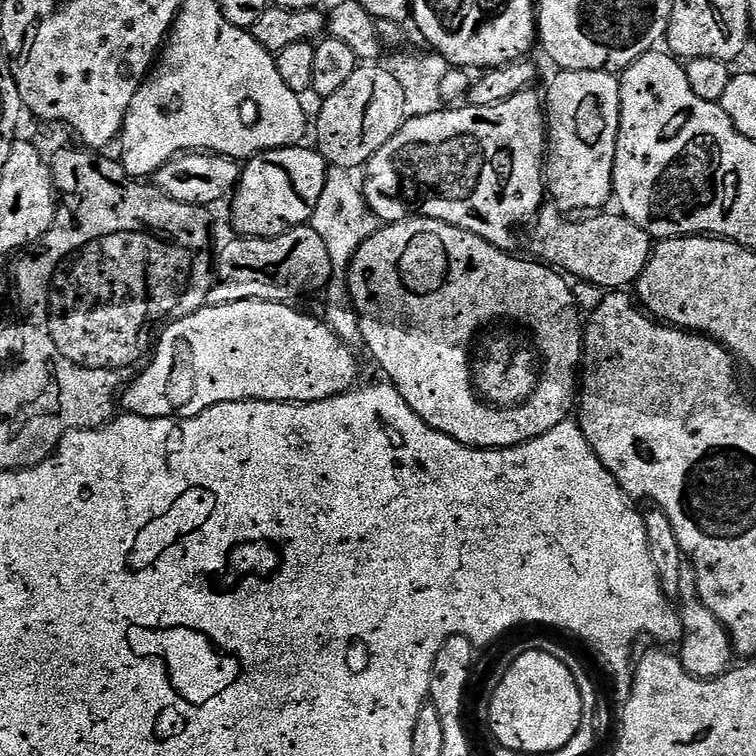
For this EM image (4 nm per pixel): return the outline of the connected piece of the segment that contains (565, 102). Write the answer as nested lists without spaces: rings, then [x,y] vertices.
[[[563,70],[555,73],[552,85],[546,91],[546,127],[548,129],[548,138],[546,141],[546,163],[544,165],[544,174],[546,177],[546,192],[549,197],[552,196],[561,209],[567,210],[572,214],[584,214],[589,210],[600,210],[607,200],[611,201],[614,196],[614,187],[612,176],[614,174],[616,162],[616,147],[620,141],[620,82],[611,72],[591,72],[582,70],[581,72],[566,72]]]

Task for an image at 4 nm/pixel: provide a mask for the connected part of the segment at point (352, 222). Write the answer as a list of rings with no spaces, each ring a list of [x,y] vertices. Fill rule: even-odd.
[[[329,167],[322,198],[318,200],[318,206],[310,221],[310,226],[316,231],[318,238],[326,242],[326,250],[332,263],[332,280],[326,289],[328,297],[324,300],[322,319],[334,334],[338,334],[338,338],[346,342],[359,341],[362,334],[360,315],[356,312],[356,305],[353,304],[352,294],[348,289],[348,269],[352,267],[352,260],[362,242],[371,238],[378,227],[376,215],[368,208],[361,181],[352,176],[355,175],[347,168]]]

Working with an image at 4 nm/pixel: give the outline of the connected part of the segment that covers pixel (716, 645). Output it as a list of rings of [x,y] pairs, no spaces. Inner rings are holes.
[[[689,560],[680,566],[680,592],[678,596],[683,634],[678,646],[678,655],[683,668],[701,680],[716,679],[731,669],[734,660],[732,644],[721,620],[702,603],[698,594],[697,568]]]

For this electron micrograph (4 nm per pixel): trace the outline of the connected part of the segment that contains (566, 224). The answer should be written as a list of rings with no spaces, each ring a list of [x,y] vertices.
[[[545,207],[531,229],[533,230],[532,248],[541,261],[563,270],[569,277],[577,276],[580,280],[589,280],[590,283],[604,288],[603,290],[624,290],[635,285],[644,268],[647,267],[648,260],[652,257],[653,237],[620,214],[615,214],[616,216],[588,214],[583,218],[568,218],[572,220],[564,220],[563,215],[565,216],[565,213],[559,207]]]

